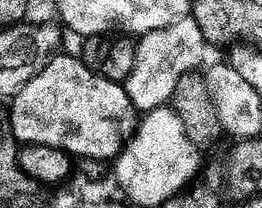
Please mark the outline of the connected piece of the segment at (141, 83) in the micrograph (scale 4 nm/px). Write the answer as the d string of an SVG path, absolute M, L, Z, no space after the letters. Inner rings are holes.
M192 16L176 24L168 24L168 28L141 35L137 44L136 68L132 68L132 76L128 76L124 87L132 106L139 115L145 116L159 110L161 106L170 106L180 80L195 73L199 69L198 65L205 60L208 44L204 40L204 32L200 32L200 24L196 24Z

